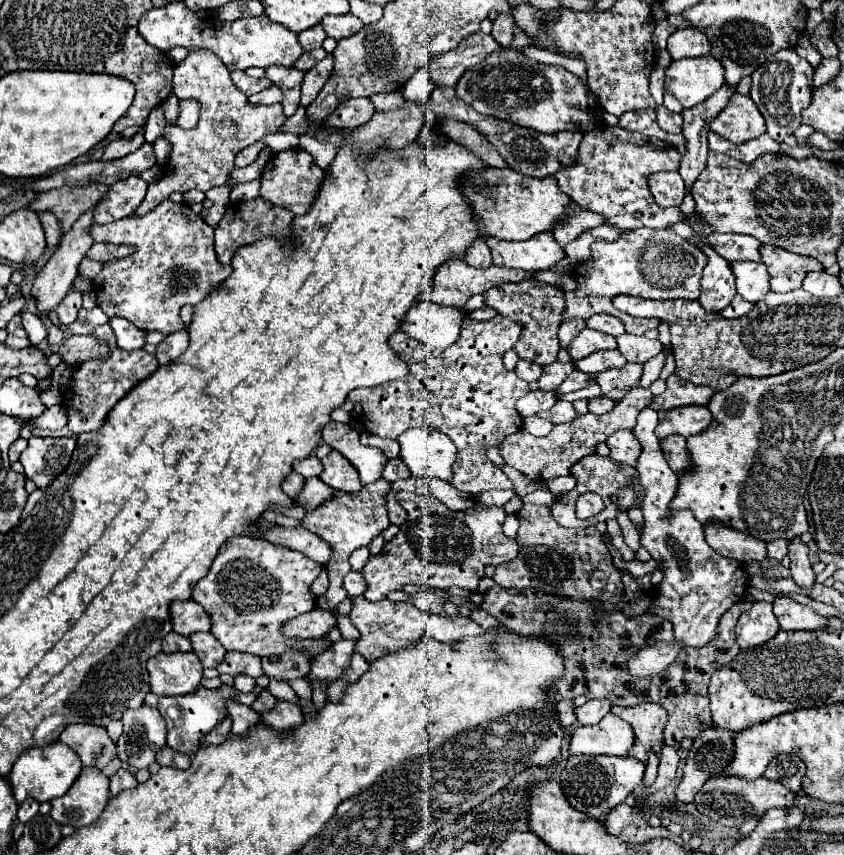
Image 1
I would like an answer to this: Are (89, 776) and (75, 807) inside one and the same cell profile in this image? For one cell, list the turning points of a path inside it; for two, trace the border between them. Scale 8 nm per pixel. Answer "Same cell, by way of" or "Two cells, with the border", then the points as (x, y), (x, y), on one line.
Same cell, by way of (77, 792)

